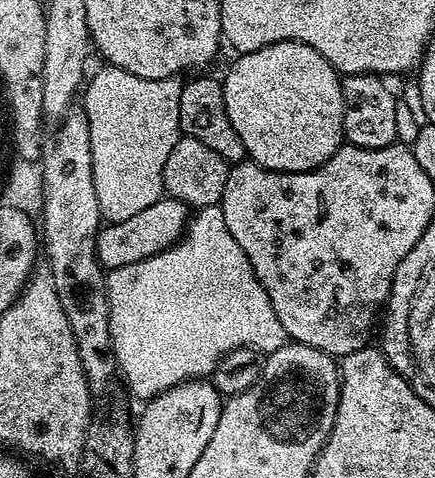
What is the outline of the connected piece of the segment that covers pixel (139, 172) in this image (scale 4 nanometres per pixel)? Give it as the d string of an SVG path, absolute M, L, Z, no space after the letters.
M112 65L102 69L106 70L84 86L84 113L92 136L92 180L103 219L121 220L136 216L164 196L162 173L168 152L180 137L180 92L184 82L178 76L144 80Z

